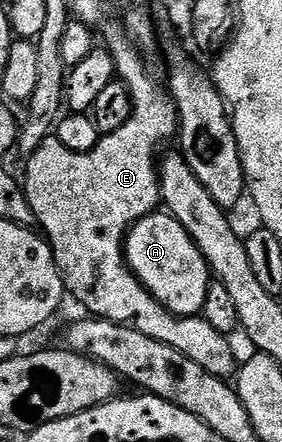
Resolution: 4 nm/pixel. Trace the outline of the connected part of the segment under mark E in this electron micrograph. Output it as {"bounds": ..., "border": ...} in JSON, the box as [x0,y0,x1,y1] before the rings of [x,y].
{"bounds":[23,22,239,381],"border":[[[120,22],[113,23],[105,31],[104,46],[111,53],[111,57],[115,61],[115,69],[117,70],[117,79],[125,84],[127,93],[131,93],[131,117],[127,117],[127,125],[119,125],[119,129],[115,129],[115,133],[107,133],[102,135],[99,142],[95,145],[95,149],[91,149],[87,153],[75,153],[71,149],[67,149],[67,145],[63,145],[56,139],[50,137],[43,141],[43,145],[39,145],[39,149],[35,149],[33,155],[28,156],[25,167],[25,179],[23,175],[23,186],[25,189],[25,196],[31,205],[31,209],[37,218],[36,226],[39,228],[40,234],[43,236],[49,248],[53,250],[53,259],[57,263],[57,268],[61,274],[61,280],[65,286],[66,292],[70,296],[74,295],[83,306],[86,307],[90,316],[106,319],[112,323],[118,323],[124,327],[135,329],[135,333],[143,333],[143,337],[151,337],[151,341],[163,341],[163,345],[171,345],[171,349],[179,349],[179,353],[183,353],[183,357],[191,357],[191,361],[195,361],[195,365],[203,365],[203,369],[207,369],[207,373],[211,373],[215,377],[229,381],[236,376],[239,370],[239,359],[233,356],[233,347],[229,344],[231,341],[229,335],[221,335],[215,329],[211,329],[211,325],[203,317],[197,319],[180,319],[170,308],[164,307],[163,304],[153,296],[151,292],[137,279],[129,269],[128,263],[125,261],[125,237],[130,227],[133,227],[143,217],[154,214],[158,210],[161,203],[161,177],[159,174],[159,156],[162,154],[161,146],[168,141],[169,138],[176,136],[179,131],[179,124],[177,121],[177,107],[173,104],[173,96],[169,94],[166,84],[161,83],[153,76],[151,68],[145,64],[145,59],[141,56],[142,48],[131,38],[128,30]]]}

